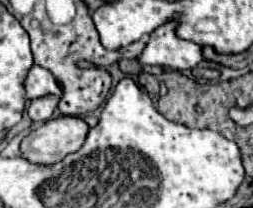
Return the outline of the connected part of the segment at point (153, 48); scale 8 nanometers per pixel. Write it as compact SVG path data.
M170 20L150 34L150 40L140 56L142 64L164 66L172 70L196 68L202 62L202 46L176 36L176 22Z

